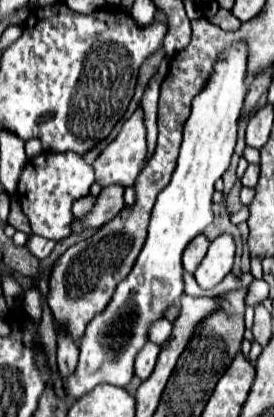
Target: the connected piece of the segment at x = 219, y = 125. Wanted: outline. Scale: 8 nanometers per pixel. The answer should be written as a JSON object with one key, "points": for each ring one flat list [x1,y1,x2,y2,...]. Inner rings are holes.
{"points":[[232,43,222,51,222,57,216,61,204,89,192,99,192,111,184,125,184,141,180,147,178,165,172,173,172,181,156,199,148,237,138,255,138,261,130,275,118,285,110,305,98,317,94,317,94,321,90,321,80,341,78,367,74,375,64,381,66,397,72,401,92,391,98,383,124,387,134,377,134,357,138,349,142,349,142,345,148,341,150,323,162,319,164,309,184,293,182,251,214,219,214,183,230,167,230,157,236,145,238,119,242,117,244,97,248,91,246,63,246,43]]}

